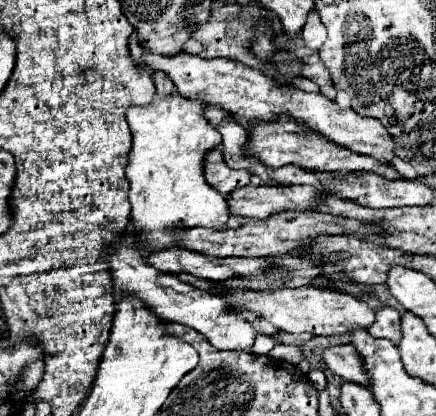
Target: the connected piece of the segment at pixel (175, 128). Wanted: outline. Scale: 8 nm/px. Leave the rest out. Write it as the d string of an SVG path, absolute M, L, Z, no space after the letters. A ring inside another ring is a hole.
M172 93L168 99L158 99L148 107L128 107L128 123L132 129L132 151L130 163L126 167L126 177L130 181L128 201L132 205L130 221L140 231L140 247L150 251L170 249L178 243L174 235L176 229L190 229L190 227L212 227L212 229L226 229L230 211L228 203L214 187L208 185L204 177L204 159L208 151L222 143L218 131L204 119L202 115L204 103L198 99L184 99L178 93Z

